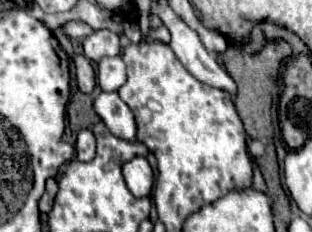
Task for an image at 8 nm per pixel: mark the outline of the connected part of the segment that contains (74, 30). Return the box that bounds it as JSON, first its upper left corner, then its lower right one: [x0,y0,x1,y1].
[62,22,92,38]

